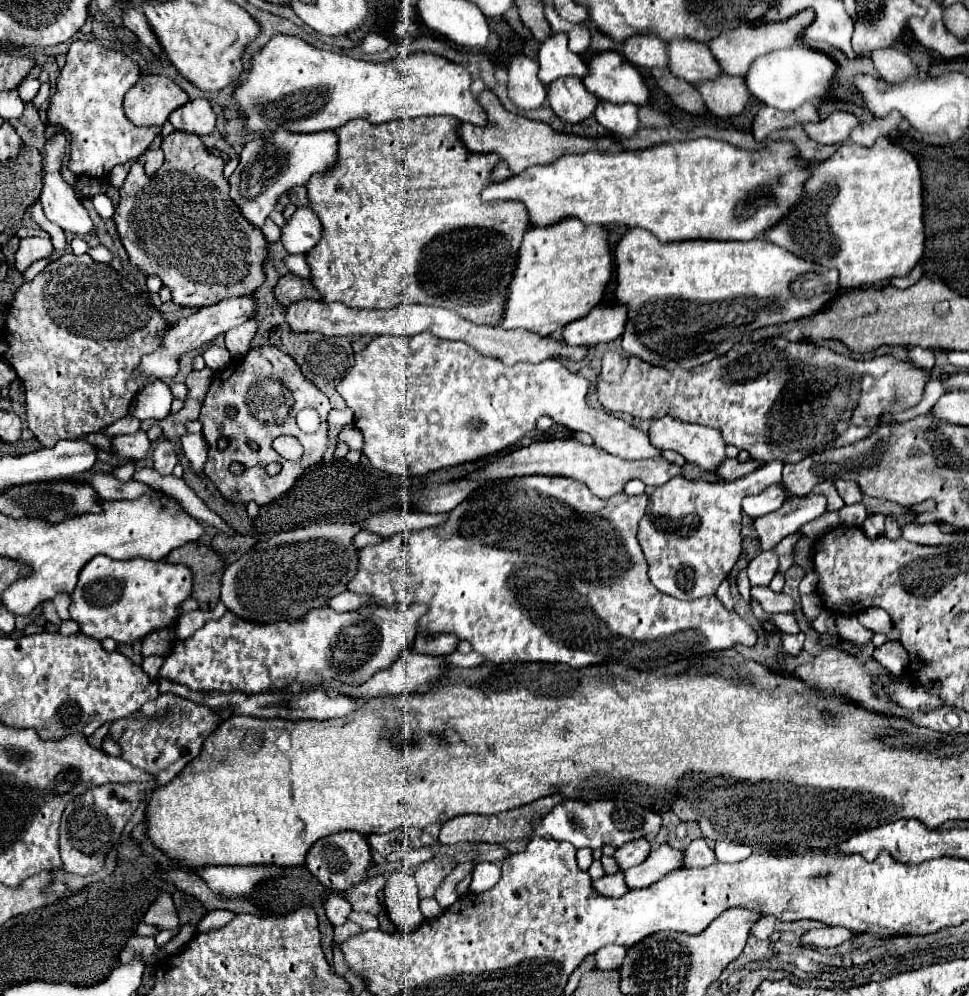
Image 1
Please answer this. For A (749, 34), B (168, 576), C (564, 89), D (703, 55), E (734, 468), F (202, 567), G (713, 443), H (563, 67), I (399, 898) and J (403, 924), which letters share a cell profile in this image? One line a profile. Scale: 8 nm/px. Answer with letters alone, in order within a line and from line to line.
A
B
C
D
E
F
G
H
I J

